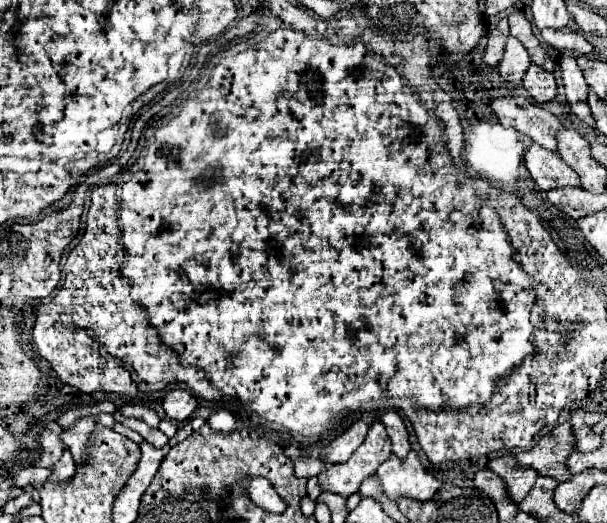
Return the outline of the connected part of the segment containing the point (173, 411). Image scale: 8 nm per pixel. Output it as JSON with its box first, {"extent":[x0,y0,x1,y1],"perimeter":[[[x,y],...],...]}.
{"extent":[163,390,197,422],"perimeter":[[[173,390],[163,398],[163,408],[169,418],[185,422],[197,410],[197,400],[187,390]]]}

